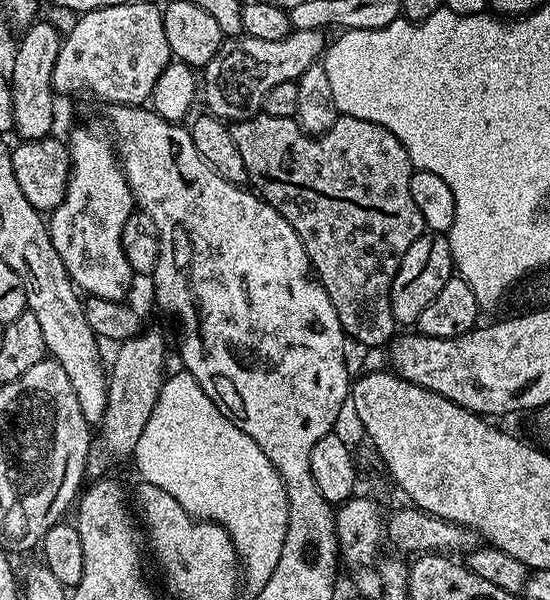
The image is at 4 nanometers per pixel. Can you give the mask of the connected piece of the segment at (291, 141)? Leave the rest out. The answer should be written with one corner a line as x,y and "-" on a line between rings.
258,114
249,120
239,120
232,125
231,131
235,138
235,146
239,146
239,155
243,158
243,166
247,166
249,184
255,189
262,200
266,200
271,207
281,215
286,222
295,230
295,234
301,239
301,244
305,248
305,253
309,259
312,271
316,279
327,290
331,298
331,306
335,306
335,314
339,314
341,329
345,332
350,341
358,340
361,344
366,344
369,348
377,348
388,345
394,339
395,321
391,314
391,286
395,282
395,274
403,262
403,254
411,250
411,242
415,242
426,231
423,222
423,214
419,214
419,206
411,202
411,174
415,171
412,162
409,160
407,150
391,130
379,126
375,122
367,122
363,118
354,116
338,115
334,125
321,135
309,135
301,128
294,117
275,118

